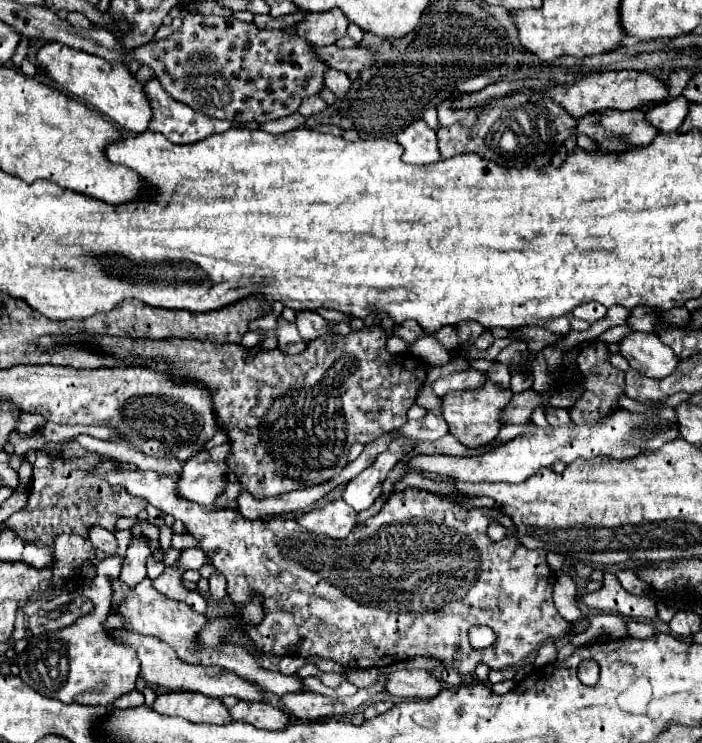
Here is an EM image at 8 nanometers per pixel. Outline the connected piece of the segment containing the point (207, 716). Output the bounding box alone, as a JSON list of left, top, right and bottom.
[152,691,228,723]

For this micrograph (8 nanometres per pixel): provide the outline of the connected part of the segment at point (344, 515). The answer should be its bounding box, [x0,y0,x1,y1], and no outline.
[296,499,358,539]

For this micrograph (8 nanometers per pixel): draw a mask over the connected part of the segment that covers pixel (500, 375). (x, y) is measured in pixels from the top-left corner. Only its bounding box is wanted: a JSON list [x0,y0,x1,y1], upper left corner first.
[488,363,510,389]

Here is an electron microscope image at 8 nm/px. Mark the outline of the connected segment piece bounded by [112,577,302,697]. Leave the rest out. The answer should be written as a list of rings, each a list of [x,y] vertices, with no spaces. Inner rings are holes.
[[[144,577],[144,581],[140,581],[134,587],[128,587],[120,579],[112,579],[112,609],[114,609],[114,613],[118,617],[122,617],[122,621],[124,621],[122,629],[132,631],[132,633],[140,633],[140,635],[148,635],[148,637],[156,637],[156,639],[168,643],[182,661],[200,663],[200,665],[216,665],[216,667],[228,669],[228,671],[232,671],[236,675],[240,675],[244,679],[250,679],[250,681],[258,683],[260,687],[276,693],[278,697],[282,697],[284,693],[302,691],[300,679],[296,675],[288,677],[288,675],[282,675],[278,671],[262,669],[256,663],[256,659],[242,645],[222,643],[220,649],[200,647],[200,643],[196,643],[196,635],[200,633],[202,627],[206,627],[206,617],[196,613],[186,603],[172,601],[172,599],[164,597],[162,593],[158,593],[154,587],[150,587],[150,577]]]

